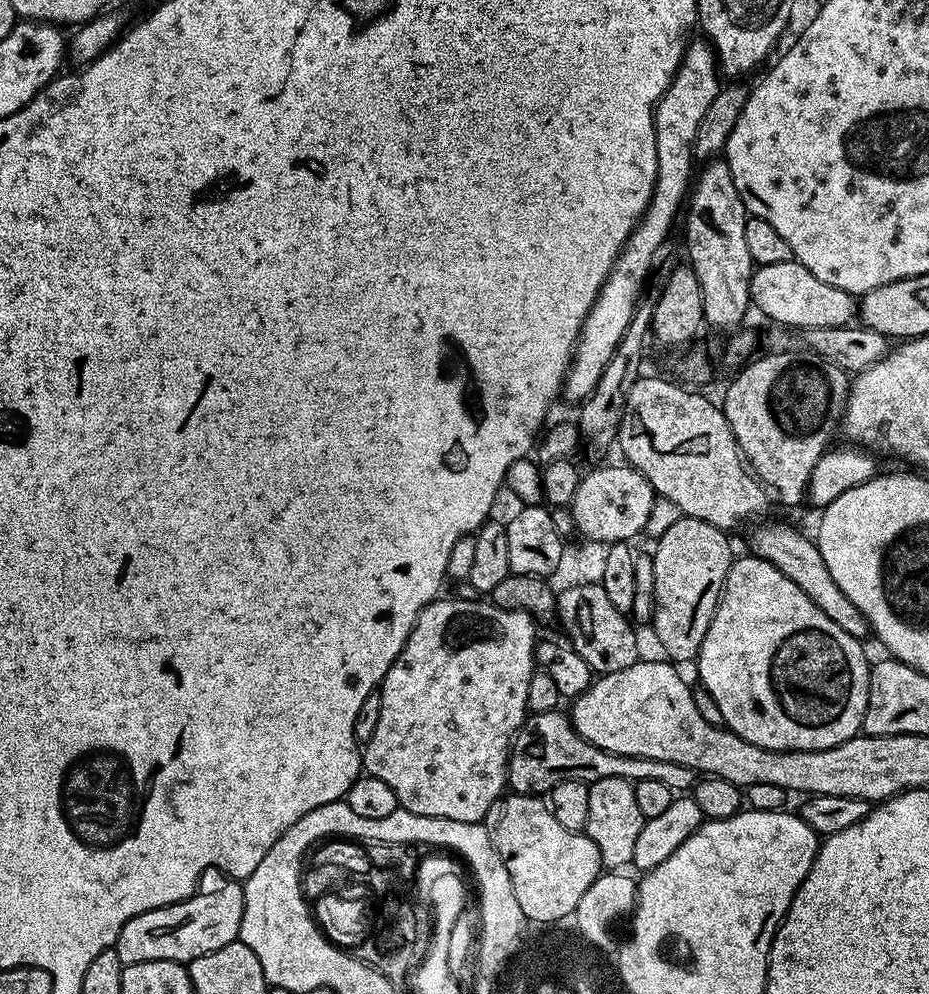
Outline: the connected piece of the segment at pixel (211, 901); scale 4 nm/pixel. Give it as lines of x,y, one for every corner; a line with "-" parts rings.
224,883
228,884
213,892
200,890
187,900
146,910
146,914
130,918
130,922
122,926
114,945
118,958
124,965
155,960
187,962
202,954
222,950
227,944
237,943
244,913
244,890
239,883

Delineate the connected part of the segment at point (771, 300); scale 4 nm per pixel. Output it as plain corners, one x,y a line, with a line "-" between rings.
794,258
786,262
759,265
752,273
750,290
755,311
757,308
774,323
789,324
797,330
851,324
858,312
857,301
851,292
838,290
838,286
830,286
814,278
814,274
810,274
810,270
806,270
806,266

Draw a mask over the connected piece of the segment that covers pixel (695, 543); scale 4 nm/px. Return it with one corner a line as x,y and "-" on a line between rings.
681,515
680,520
655,541
656,552
653,551
651,557
656,605
650,628
656,631
656,640
664,647
663,655
669,661
692,662
699,657
734,559
728,536
725,529
710,526
710,522

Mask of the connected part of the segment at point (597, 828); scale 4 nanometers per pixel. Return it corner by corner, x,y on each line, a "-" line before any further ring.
602,778
588,785
588,789
590,814
586,818
584,832
594,842
594,846
598,846
600,863
605,869
623,869
631,865
634,858
634,842
638,839
638,833
645,822
642,810
638,810
638,802
634,798
634,783
622,778

